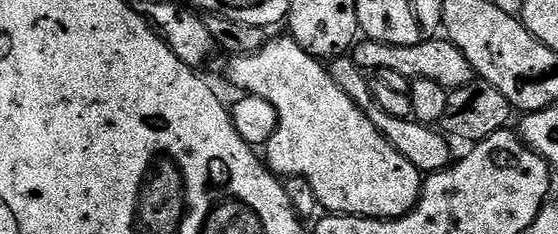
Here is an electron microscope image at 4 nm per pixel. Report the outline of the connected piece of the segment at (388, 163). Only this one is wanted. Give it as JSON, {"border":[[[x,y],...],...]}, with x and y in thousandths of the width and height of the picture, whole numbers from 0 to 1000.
{"border":[[[507,145],[502,171],[491,171],[491,162],[480,167],[477,188],[457,222],[450,222],[443,235],[416,235],[407,261],[410,261],[407,274],[407,325],[430,376],[427,385],[430,397],[475,419],[475,436],[489,436],[489,453],[496,470],[500,534],[489,573],[489,590],[475,624],[475,697],[487,735],[507,761],[518,752],[539,752],[547,761],[547,769],[561,795],[561,816],[568,825],[573,893],[584,897],[593,915],[706,932],[722,923],[729,906],[738,906],[740,893],[744,893],[744,868],[751,859],[751,825],[758,812],[760,774],[760,756],[747,726],[747,709],[740,709],[740,692],[733,692],[733,675],[726,675],[717,658],[717,650],[672,551],[668,521],[661,521],[661,504],[656,487],[622,415],[618,385],[611,385],[604,368],[604,350],[597,350],[591,303],[588,303],[573,261],[566,256],[563,239],[554,235],[547,214],[539,214],[536,184],[522,167],[520,150]]]}

